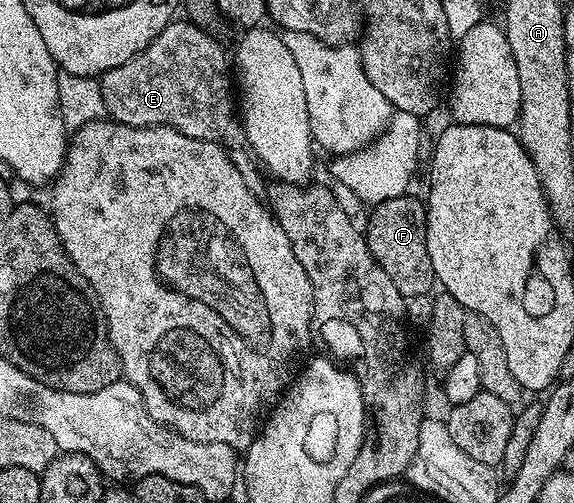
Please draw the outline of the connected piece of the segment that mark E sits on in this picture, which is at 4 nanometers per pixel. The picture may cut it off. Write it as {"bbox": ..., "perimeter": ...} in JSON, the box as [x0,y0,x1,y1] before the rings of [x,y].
{"bbox":[98,19,234,142],"perimeter":[[[187,19],[172,20],[138,55],[122,63],[122,67],[114,67],[101,73],[98,80],[104,100],[104,112],[119,125],[168,125],[187,133],[193,139],[215,142],[219,142],[220,136],[232,125],[234,77],[230,72],[229,54],[224,54],[223,47],[208,31]]]}

